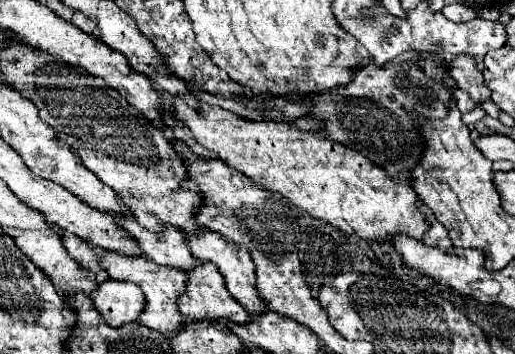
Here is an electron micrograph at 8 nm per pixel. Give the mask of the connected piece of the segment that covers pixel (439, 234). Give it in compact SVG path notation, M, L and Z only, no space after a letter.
M417 199L415 207L425 215L425 221L429 223L429 231L423 235L421 241L425 245L433 245L433 247L439 247L439 249L449 249L451 239L449 239L449 233L445 231L445 227L441 227L441 223L435 219L435 215L427 211L427 207L421 203L421 199Z

